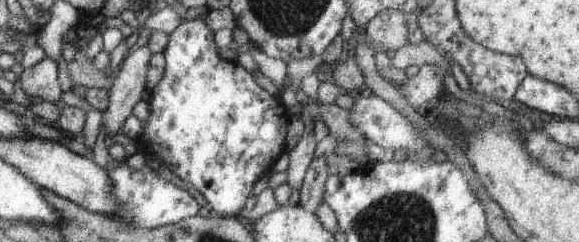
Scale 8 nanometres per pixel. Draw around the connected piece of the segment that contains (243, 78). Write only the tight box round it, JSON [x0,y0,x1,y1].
[136,18,292,217]

